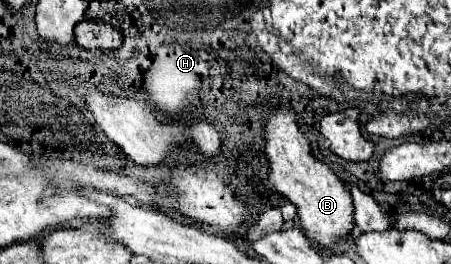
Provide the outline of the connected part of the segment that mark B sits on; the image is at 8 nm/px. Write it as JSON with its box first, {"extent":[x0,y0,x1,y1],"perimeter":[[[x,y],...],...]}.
{"extent":[263,106,353,246],"perimeter":[[[277,106],[265,116],[263,154],[267,160],[269,182],[279,194],[283,194],[289,202],[297,206],[297,214],[307,236],[311,236],[323,246],[329,246],[337,238],[347,236],[351,232],[353,228],[351,194],[347,192],[343,182],[335,176],[335,172],[311,154],[309,140],[299,130],[295,114],[289,108]]]}

